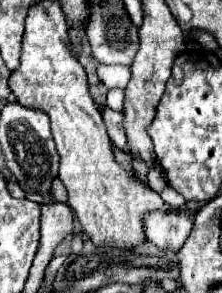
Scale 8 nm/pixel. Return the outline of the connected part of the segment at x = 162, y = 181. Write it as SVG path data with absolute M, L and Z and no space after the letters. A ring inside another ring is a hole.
M152 164L150 166L150 172L148 172L148 184L152 190L156 192L162 192L166 188L166 178L162 174L162 170L158 168L158 164Z

